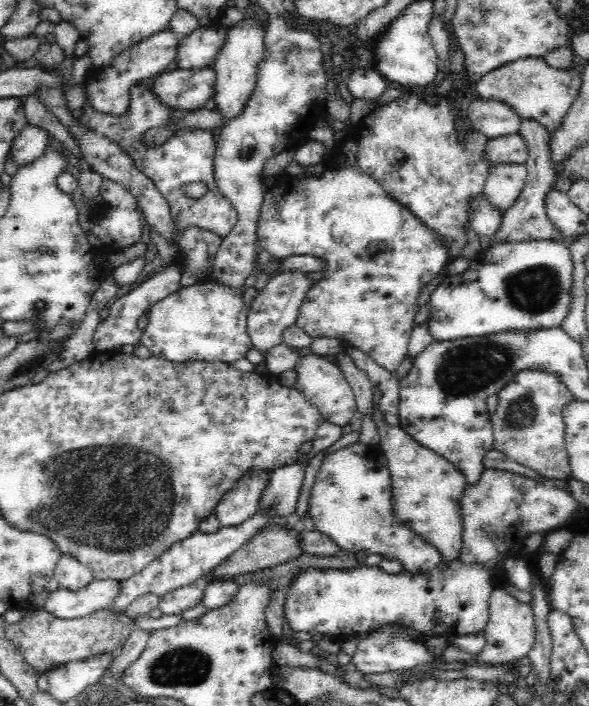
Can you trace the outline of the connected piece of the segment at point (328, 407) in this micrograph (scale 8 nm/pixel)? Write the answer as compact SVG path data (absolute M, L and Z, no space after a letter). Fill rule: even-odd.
M304 351L304 356L299 360L295 371L298 376L297 390L319 411L323 421L341 427L348 425L357 412L357 403L354 392L342 377L340 369L328 359L318 357L311 351Z

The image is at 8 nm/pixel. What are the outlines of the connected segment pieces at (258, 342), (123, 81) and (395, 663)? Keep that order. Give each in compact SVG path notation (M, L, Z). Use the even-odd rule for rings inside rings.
M292 270L292 272L282 271L279 275L270 278L264 289L251 303L248 309L247 333L249 334L253 348L263 356L263 360L254 364L254 373L259 376L266 376L269 372L265 356L267 352L279 344L283 343L283 330L289 326L296 325L299 308L302 306L306 293L314 284L308 277L308 272Z
M169 30L161 31L150 36L148 40L140 42L138 46L122 51L117 57L114 57L109 67L98 68L93 66L86 75L85 98L96 112L114 117L127 115L131 104L130 88L134 84L145 83L147 78L152 80L162 73L168 64L175 60L178 46L180 46L180 41L174 37L174 33Z
M396 624L382 625L360 638L358 648L352 658L355 670L364 675L380 674L380 672L388 672L388 670L410 670L416 666L434 662L438 662L438 658L430 654L422 643L408 639L404 629Z

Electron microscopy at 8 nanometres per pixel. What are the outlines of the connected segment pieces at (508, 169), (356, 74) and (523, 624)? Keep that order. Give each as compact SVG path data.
M485 150L482 152L482 159L488 165L489 173L482 193L496 208L505 212L514 204L526 185L526 165L489 162L485 158Z
M357 67L347 75L345 79L348 82L348 90L354 99L374 100L380 98L388 89L386 79L378 71Z
M501 586L489 598L489 621L485 628L486 644L480 654L470 662L490 665L516 665L526 661L536 640L535 616L531 605L520 603Z

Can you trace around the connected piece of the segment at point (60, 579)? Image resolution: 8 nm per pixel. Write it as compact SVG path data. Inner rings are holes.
M61 555L55 568L54 579L60 587L78 592L92 583L95 578L86 565L70 555Z

